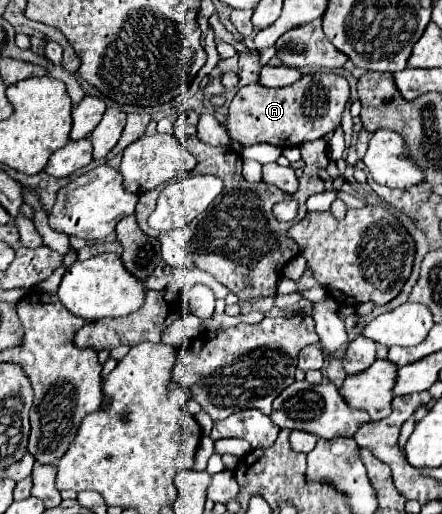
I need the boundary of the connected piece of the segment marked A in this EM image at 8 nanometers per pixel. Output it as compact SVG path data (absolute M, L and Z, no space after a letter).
M336 73L302 75L292 85L272 89L262 87L260 83L252 83L240 87L234 95L224 127L226 133L242 145L270 143L282 149L298 147L306 141L316 141L332 133L342 121L342 113L348 99L350 85L342 75Z

